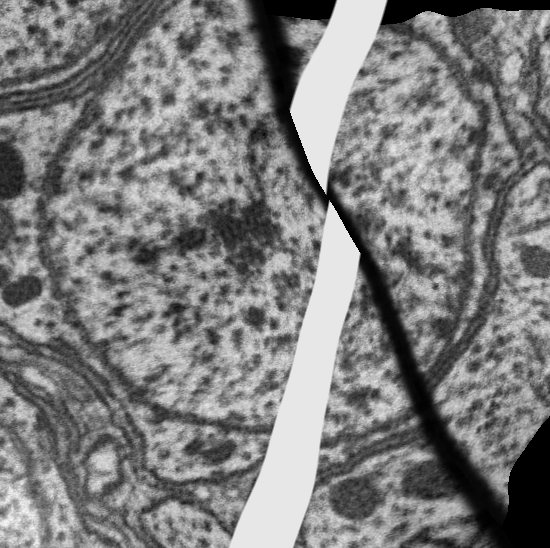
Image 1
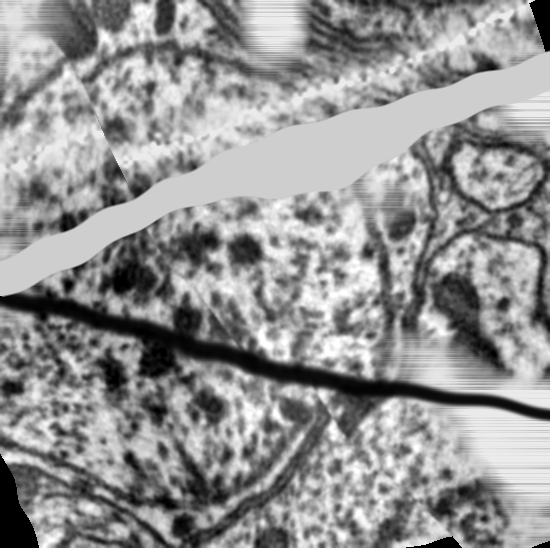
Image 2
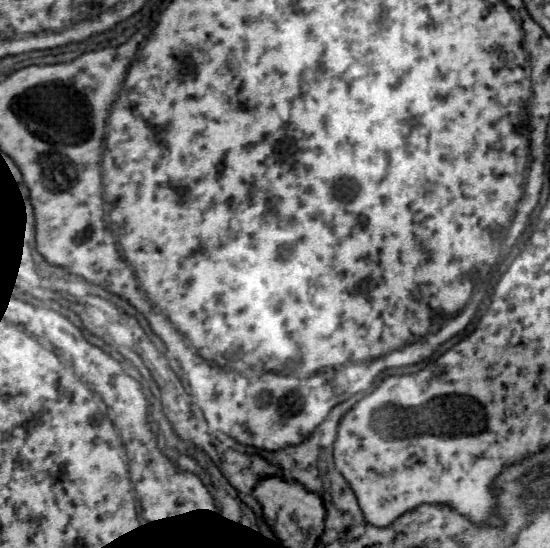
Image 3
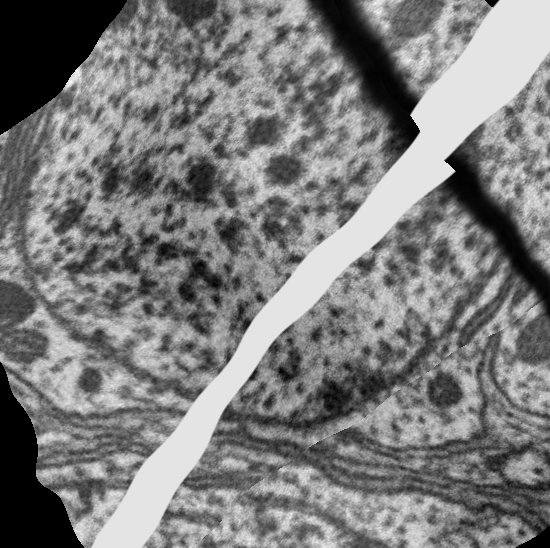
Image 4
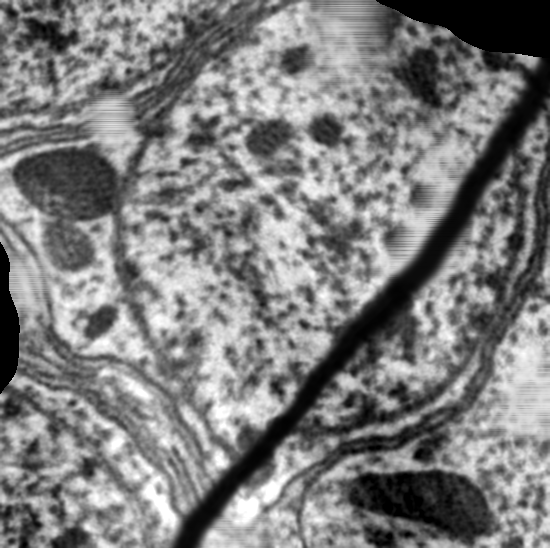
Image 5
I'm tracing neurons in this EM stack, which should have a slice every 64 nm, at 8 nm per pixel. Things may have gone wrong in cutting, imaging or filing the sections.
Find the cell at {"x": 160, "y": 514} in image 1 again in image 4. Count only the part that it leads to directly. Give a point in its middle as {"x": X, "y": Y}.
{"x": 530, "y": 468}

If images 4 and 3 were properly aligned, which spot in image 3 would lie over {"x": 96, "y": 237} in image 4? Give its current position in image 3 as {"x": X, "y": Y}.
{"x": 185, "y": 111}

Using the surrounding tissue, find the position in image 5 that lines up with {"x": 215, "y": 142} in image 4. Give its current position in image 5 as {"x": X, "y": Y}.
{"x": 362, "y": 218}

